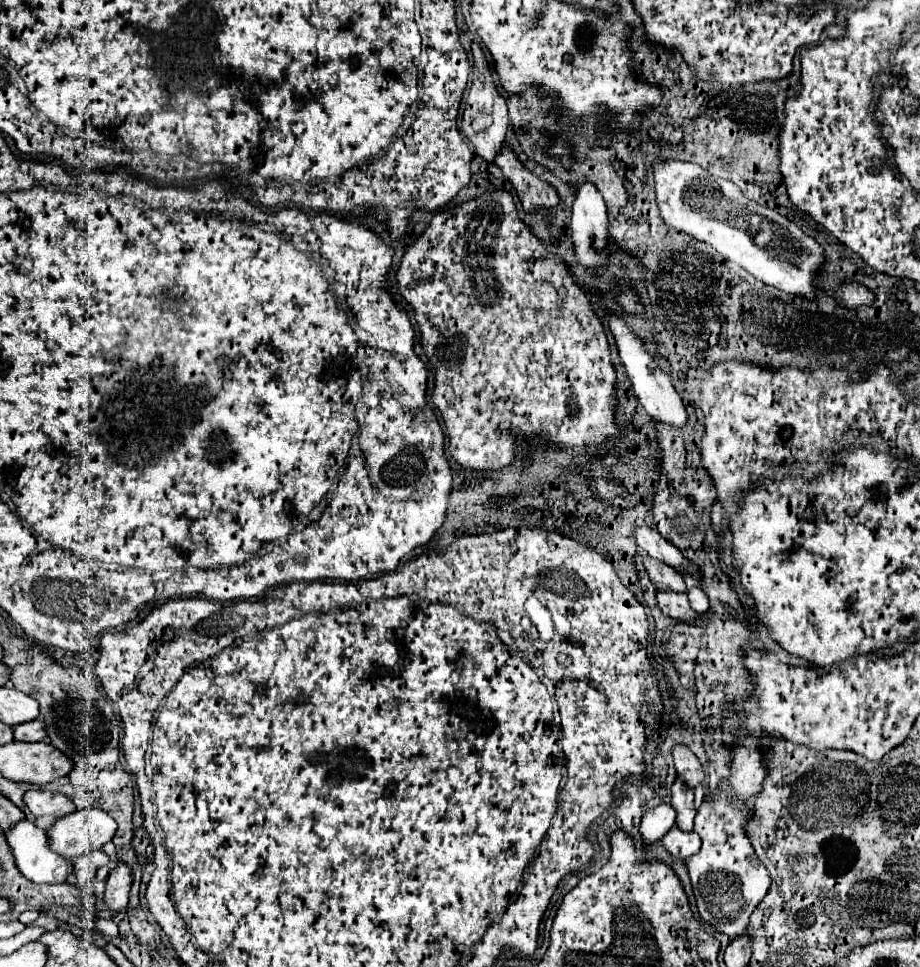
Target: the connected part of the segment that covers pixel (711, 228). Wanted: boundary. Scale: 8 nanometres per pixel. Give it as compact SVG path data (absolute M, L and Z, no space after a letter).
M656 159L652 169L656 205L668 227L714 247L728 261L738 263L766 285L814 299L812 279L824 261L824 253L822 247L804 235L790 219L750 201L732 181L714 177L696 163Z

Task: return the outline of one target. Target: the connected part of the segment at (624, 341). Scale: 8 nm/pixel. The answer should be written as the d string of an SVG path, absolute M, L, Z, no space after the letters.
M608 315L610 317L610 329L614 333L614 339L616 339L616 345L618 345L618 351L620 351L620 359L630 375L630 381L632 381L632 389L638 397L638 401L644 405L644 409L656 419L656 421L662 421L664 425L670 425L674 429L682 429L686 427L686 419L688 419L688 413L686 413L686 407L684 407L684 401L682 397L678 395L678 391L674 389L672 385L672 379L670 375L666 375L654 361L654 357L648 353L648 349L642 345L642 341L632 333L632 329L626 325L624 319L616 317L616 315Z

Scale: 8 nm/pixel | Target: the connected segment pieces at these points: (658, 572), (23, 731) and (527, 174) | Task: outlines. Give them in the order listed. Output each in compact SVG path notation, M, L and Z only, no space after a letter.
M650 557L644 559L644 567L646 567L652 583L656 585L656 589L676 591L676 593L686 591L686 581L684 581L682 573L678 573L674 567L670 567L670 565L662 563L662 561L654 561Z
M32 719L22 725L14 725L14 739L16 741L42 741L46 737L46 727L42 721Z
M508 143L502 145L494 163L502 169L504 177L514 185L526 211L532 211L534 207L552 209L554 205L558 205L560 197L556 189L548 181L542 181L534 171L524 167L524 163L516 157Z

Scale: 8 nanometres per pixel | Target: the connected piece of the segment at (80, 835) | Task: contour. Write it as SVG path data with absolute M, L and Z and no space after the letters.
M82 809L58 819L48 831L50 849L72 859L100 849L116 833L116 821L100 809Z

